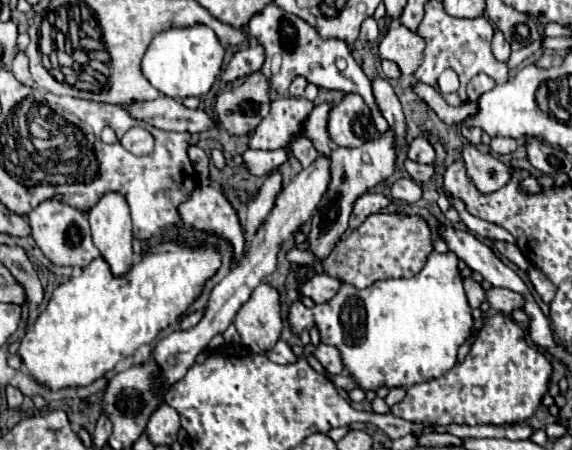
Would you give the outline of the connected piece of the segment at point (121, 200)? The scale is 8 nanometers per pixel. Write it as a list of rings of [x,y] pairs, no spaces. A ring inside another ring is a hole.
[[[109,191],[105,193],[91,209],[89,209],[89,223],[91,223],[91,235],[95,247],[101,251],[103,259],[109,263],[111,271],[115,275],[123,275],[133,265],[133,231],[131,231],[131,217],[129,217],[129,205],[121,193]]]

